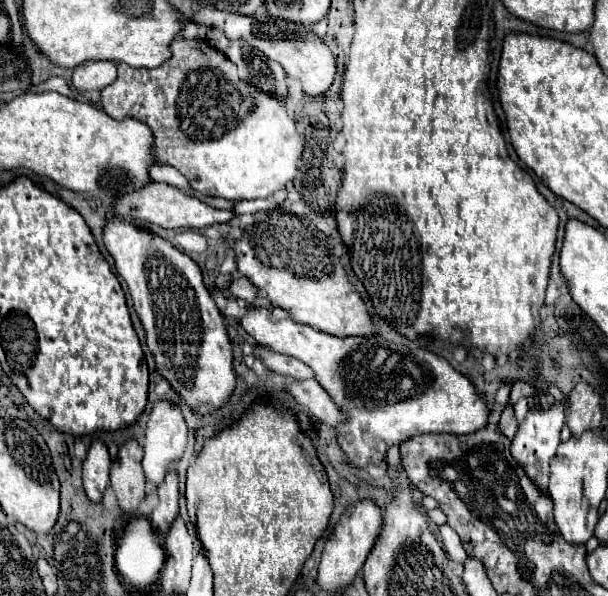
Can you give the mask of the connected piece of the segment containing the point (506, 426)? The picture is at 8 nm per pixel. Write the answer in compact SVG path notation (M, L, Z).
M509 404L503 414L501 414L501 422L499 422L499 428L501 432L507 436L507 438L513 438L515 432L517 432L517 418L515 418L515 410L513 410L513 404Z

